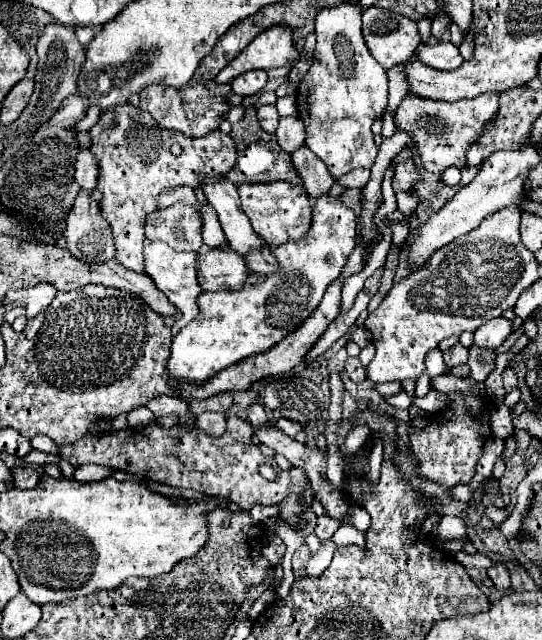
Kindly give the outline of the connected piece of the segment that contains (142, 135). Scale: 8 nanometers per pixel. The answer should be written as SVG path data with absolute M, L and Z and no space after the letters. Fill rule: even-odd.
M132 104L108 108L100 116L100 120L90 128L90 138L92 138L90 152L94 154L94 158L98 162L98 186L96 188L102 192L100 212L112 230L112 238L114 238L114 246L116 246L116 260L122 266L126 266L138 274L144 274L144 256L142 256L144 220L146 220L148 212L156 210L156 202L158 202L160 194L166 190L178 188L178 186L190 186L194 190L202 190L202 178L222 178L236 164L236 144L228 134L212 132L210 136L204 136L204 138L190 138L190 136L182 136L172 130L162 130L162 128L158 128L158 124L154 122L154 118L148 112L144 112ZM174 144L182 146L182 152L178 156L172 150Z

